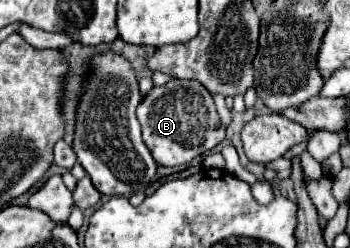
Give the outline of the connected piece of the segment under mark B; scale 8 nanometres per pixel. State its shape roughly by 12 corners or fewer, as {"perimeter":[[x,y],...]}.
{"perimeter":[[171,79],[137,107],[157,165],[225,137],[211,93]]}

